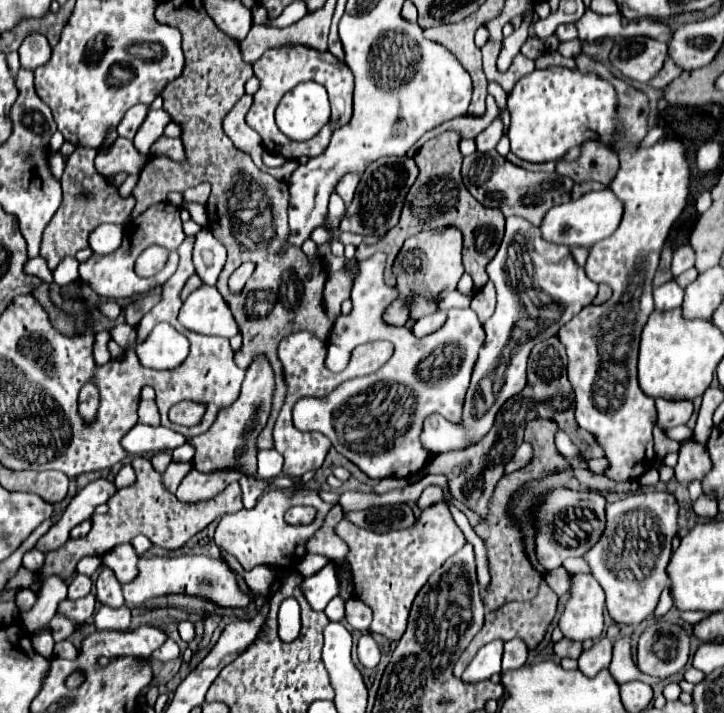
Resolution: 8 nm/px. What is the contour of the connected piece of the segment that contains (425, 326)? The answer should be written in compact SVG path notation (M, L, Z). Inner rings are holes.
M438 311L438 313L432 313L432 315L426 315L426 317L418 319L412 327L412 333L418 335L418 337L424 337L424 335L430 335L430 333L438 331L438 327L442 327L442 323L446 323L446 313Z

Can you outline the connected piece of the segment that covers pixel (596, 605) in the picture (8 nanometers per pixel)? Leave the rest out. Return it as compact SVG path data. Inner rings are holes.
M590 573L570 577L570 599L560 615L558 627L574 641L596 639L604 629L604 591Z

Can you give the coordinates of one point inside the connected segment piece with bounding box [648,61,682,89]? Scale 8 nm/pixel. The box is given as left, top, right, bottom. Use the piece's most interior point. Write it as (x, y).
(668, 73)

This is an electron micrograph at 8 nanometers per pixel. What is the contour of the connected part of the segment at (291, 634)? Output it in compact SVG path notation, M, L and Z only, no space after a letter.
M286 599L280 605L280 639L294 641L300 631L300 607L296 599Z

